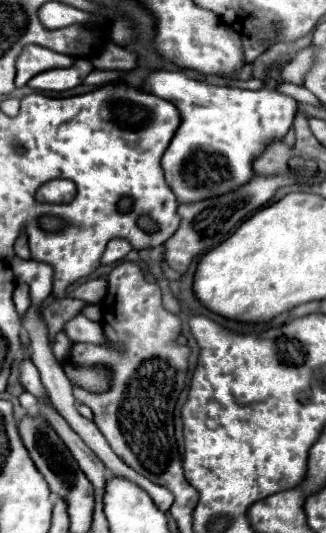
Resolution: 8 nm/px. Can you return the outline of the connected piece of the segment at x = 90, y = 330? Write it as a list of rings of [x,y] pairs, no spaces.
[[[78,314],[70,318],[64,324],[64,334],[72,342],[90,342],[90,344],[104,344],[104,334],[102,334],[102,324],[92,322],[86,316]]]

